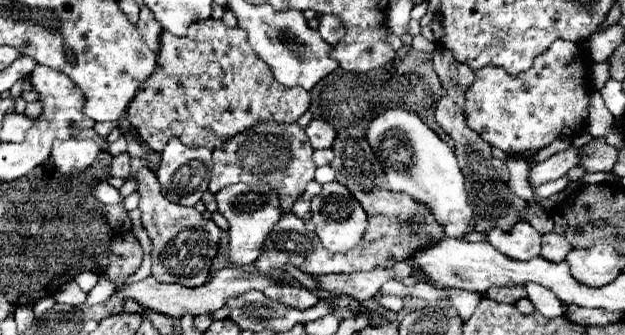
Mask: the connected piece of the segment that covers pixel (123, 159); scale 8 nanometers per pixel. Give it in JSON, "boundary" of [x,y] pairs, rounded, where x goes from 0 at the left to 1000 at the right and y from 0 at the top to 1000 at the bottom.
{"boundary":[[[194,457],[178,475],[178,522],[181,528],[210,528],[210,487],[206,457]]]}

